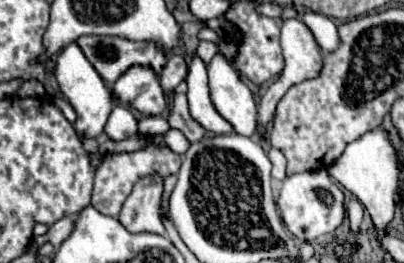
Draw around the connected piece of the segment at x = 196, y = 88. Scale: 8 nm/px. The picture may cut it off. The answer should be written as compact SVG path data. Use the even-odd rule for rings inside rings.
M192 55L190 59L190 73L186 77L188 83L188 103L190 103L190 115L194 121L198 121L206 131L214 135L230 135L234 133L232 125L220 117L220 113L214 109L208 93L208 77L206 77L206 65L198 55Z

